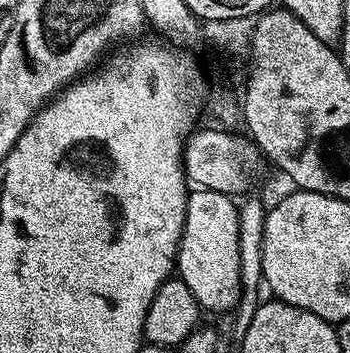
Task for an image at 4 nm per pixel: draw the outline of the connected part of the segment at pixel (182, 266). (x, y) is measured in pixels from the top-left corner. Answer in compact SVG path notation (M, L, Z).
M194 188L189 193L175 273L180 281L187 283L202 310L214 309L217 313L228 314L236 309L241 297L238 208L234 198L219 191Z

